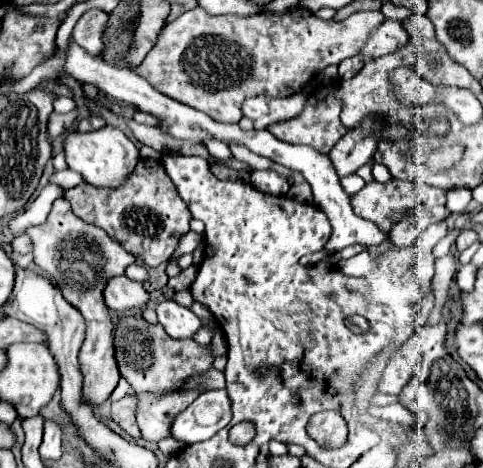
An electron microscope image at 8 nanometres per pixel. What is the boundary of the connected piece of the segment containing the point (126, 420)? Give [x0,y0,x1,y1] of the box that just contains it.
[111,395,141,439]

